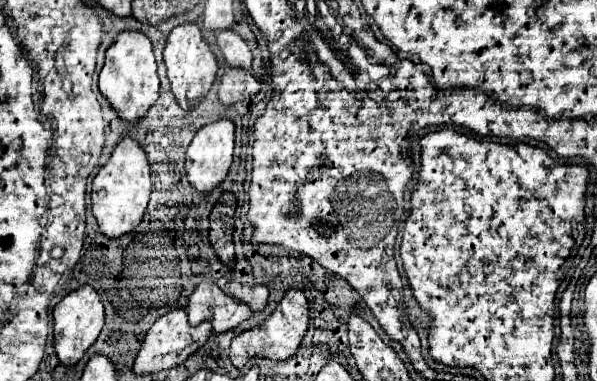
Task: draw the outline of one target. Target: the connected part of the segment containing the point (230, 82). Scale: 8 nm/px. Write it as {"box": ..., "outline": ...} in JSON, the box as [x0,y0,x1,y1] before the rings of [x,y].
{"box":[218,67,260,105],"outline":[[[226,67],[222,79],[220,79],[220,89],[218,97],[224,105],[232,105],[242,101],[248,95],[254,95],[260,91],[260,81],[252,75],[252,69],[244,71],[240,67]]]}

